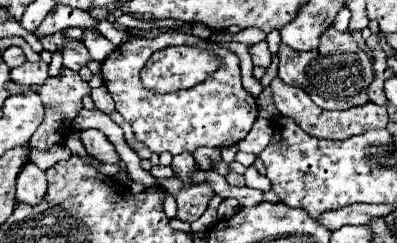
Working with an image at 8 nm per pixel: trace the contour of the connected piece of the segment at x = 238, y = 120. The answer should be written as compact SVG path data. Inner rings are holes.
M170 30L152 40L130 38L108 56L108 60L102 64L102 80L116 102L116 110L124 116L126 122L134 126L134 130L140 130L140 138L152 138L152 152L158 154L170 152L172 156L176 156L182 152L194 152L200 146L222 148L238 144L246 138L254 120L258 118L258 106L254 96L248 94L240 82L240 60L232 50L212 42L204 42L200 38L200 48L208 48L224 60L222 68L214 72L206 82L170 96L154 96L154 92L148 92L142 86L140 70L144 68L148 58L162 48L178 44L196 46L198 38L180 30Z

